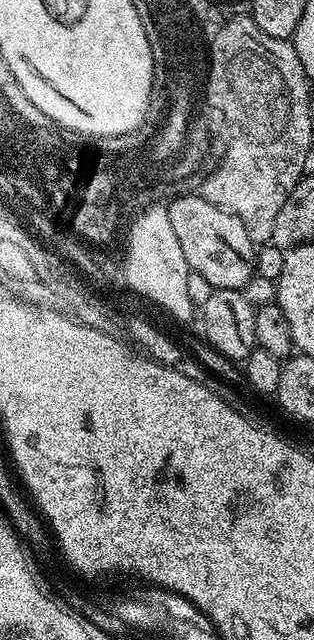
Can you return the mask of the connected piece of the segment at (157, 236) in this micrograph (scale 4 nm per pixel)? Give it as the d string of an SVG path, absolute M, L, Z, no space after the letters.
M146 206L137 215L140 216L128 227L128 244L124 243L122 247L128 258L128 279L131 279L131 283L135 284L136 288L140 288L140 291L147 291L148 295L159 300L160 303L164 303L166 307L172 308L172 311L175 312L176 303L182 303L180 297L188 296L182 295L182 291L190 291L190 289L182 289L182 285L180 285L180 283L190 283L190 272L186 257L182 253L182 245L178 241L178 233L174 233L174 225L170 225L167 206Z

